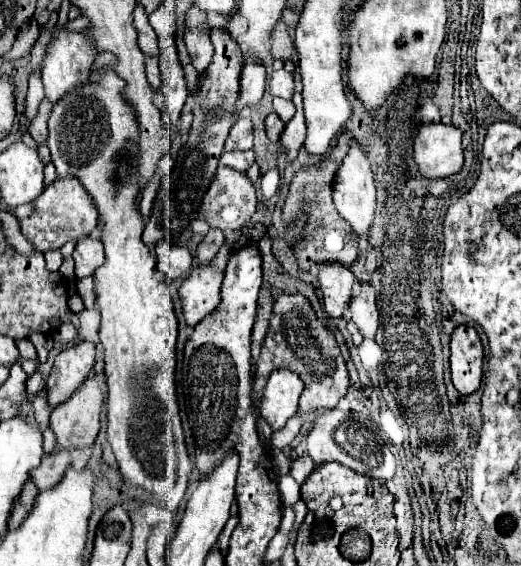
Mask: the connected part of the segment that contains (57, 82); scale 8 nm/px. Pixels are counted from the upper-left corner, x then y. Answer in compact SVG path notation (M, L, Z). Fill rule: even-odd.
M60 28L58 40L52 44L50 52L44 58L44 68L42 68L42 82L44 82L44 92L46 98L56 104L66 92L86 84L86 80L90 78L90 68L92 68L92 60L94 60L94 44L92 40L82 34L82 32L68 32L66 28Z

